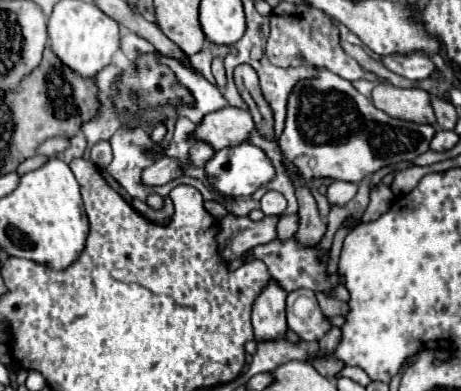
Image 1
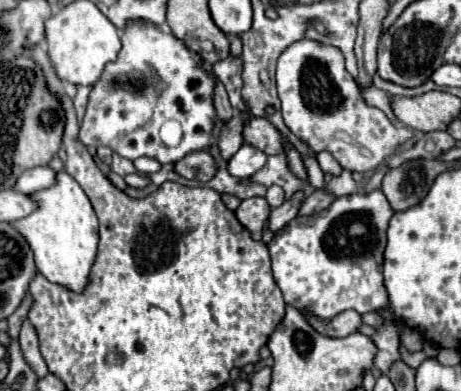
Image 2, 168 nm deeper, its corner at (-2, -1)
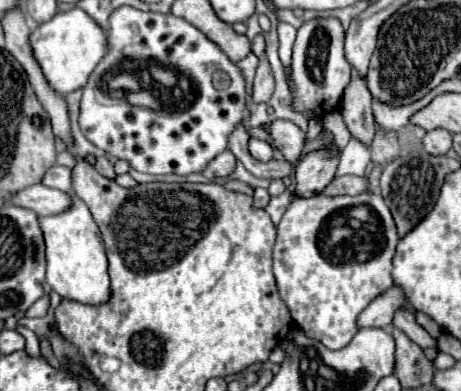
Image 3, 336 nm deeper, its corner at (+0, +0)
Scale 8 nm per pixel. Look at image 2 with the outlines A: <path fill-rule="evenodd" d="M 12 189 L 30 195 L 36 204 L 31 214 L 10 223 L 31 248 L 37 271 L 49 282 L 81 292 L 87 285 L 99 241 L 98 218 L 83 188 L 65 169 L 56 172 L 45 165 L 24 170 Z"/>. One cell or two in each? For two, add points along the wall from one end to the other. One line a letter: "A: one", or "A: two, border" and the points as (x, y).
A: two, border (56, 172), (54, 181), (50, 185), (29, 194)

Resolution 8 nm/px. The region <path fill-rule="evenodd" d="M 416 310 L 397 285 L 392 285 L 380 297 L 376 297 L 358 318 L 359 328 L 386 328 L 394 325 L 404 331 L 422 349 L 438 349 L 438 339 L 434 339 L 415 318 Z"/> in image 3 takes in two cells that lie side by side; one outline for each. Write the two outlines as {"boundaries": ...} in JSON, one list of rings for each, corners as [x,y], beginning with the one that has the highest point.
{"boundaries":[[[[392,285],[390,289],[385,290],[380,297],[376,297],[369,306],[358,318],[359,328],[386,328],[389,329],[393,325],[395,312],[397,310],[407,310],[409,312],[416,313],[414,307],[412,307],[407,300],[407,297],[397,285]]],[[[397,310],[393,325],[404,331],[422,349],[438,349],[438,339],[434,339],[419,323],[413,312]]]]}

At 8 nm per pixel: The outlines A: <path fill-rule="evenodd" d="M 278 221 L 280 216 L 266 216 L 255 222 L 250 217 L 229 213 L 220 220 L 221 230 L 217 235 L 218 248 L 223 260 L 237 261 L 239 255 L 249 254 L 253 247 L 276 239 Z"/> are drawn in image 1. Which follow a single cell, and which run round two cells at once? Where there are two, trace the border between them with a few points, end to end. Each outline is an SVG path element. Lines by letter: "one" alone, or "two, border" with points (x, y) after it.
A: one

